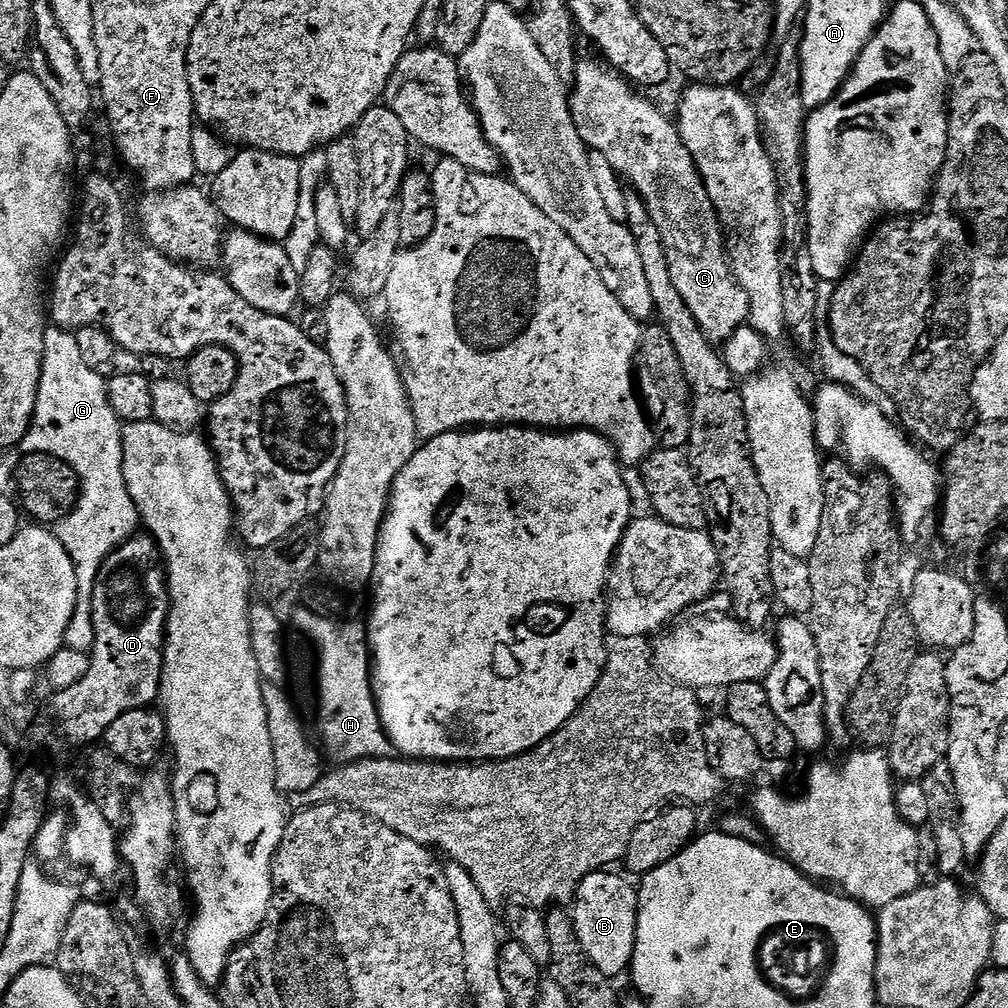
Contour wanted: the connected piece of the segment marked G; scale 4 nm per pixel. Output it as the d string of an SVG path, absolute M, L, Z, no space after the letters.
M45 357L43 373L39 380L39 392L36 395L35 414L28 432L21 440L20 446L25 453L46 453L48 456L68 458L76 464L76 468L84 468L84 480L86 488L92 492L86 492L86 504L77 506L78 512L72 520L60 522L58 535L73 564L90 562L90 576L96 576L100 572L106 557L121 544L132 538L139 529L139 516L133 499L125 484L124 451L122 450L123 423L117 417L108 400L108 389L105 379L98 373L90 373L88 376L82 372L82 378L74 378L74 388L64 390L64 370L57 366L53 357Z

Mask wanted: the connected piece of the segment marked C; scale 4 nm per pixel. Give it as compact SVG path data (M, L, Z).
M596 60L580 64L596 70L594 78L582 78L575 83L590 84L596 92L596 104L590 112L572 113L579 138L591 151L605 155L621 179L643 198L651 220L662 234L672 284L708 339L716 344L725 342L749 321L749 295L732 274L723 225L700 172L690 168L696 164L681 140L680 131L672 132L677 125L672 120L664 122L660 118L664 110L659 105L652 110L651 99L644 104L645 95L640 100L634 98L636 90L632 86L624 88L629 81L618 72Z

